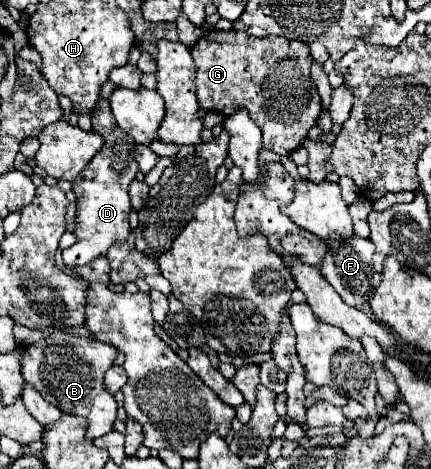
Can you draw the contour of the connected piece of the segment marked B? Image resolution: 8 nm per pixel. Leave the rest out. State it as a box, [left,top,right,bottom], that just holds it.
[20,331,118,441]

